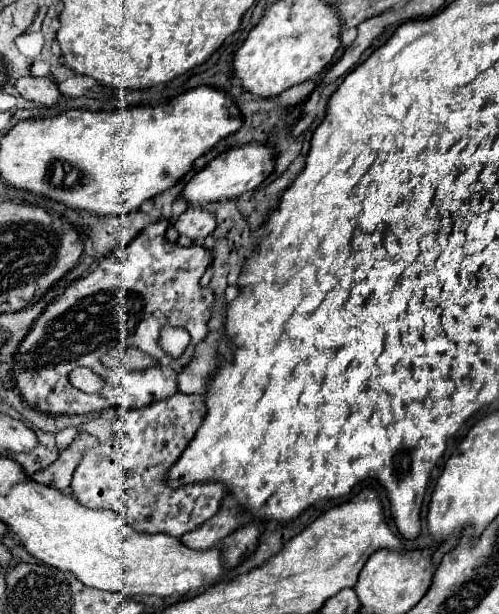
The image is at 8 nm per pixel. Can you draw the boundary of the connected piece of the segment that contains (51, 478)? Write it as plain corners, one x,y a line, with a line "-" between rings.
79,433
73,439
73,443
59,453
59,459
55,463
51,463
49,467
37,471
33,475
33,479
37,483
55,487
59,491
65,491
69,487
71,477
73,477
73,471
79,465
79,461
83,459
83,455
87,451
91,451
91,449
97,449
97,447
99,447
99,439
97,437
93,437
89,433

